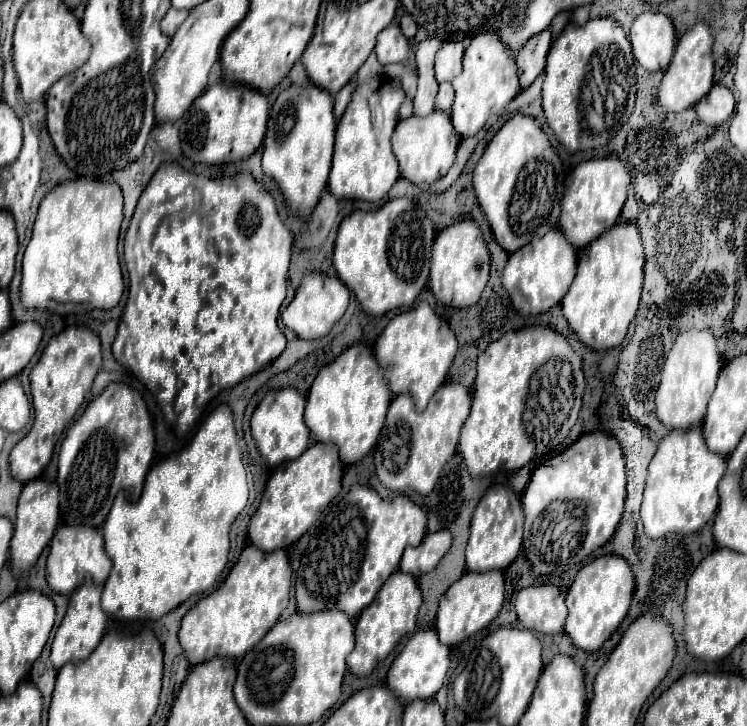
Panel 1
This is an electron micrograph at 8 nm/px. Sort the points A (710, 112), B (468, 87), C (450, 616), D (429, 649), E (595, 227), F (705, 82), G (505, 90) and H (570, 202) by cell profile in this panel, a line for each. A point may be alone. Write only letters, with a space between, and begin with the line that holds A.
A
B G
C
D
E H
F

